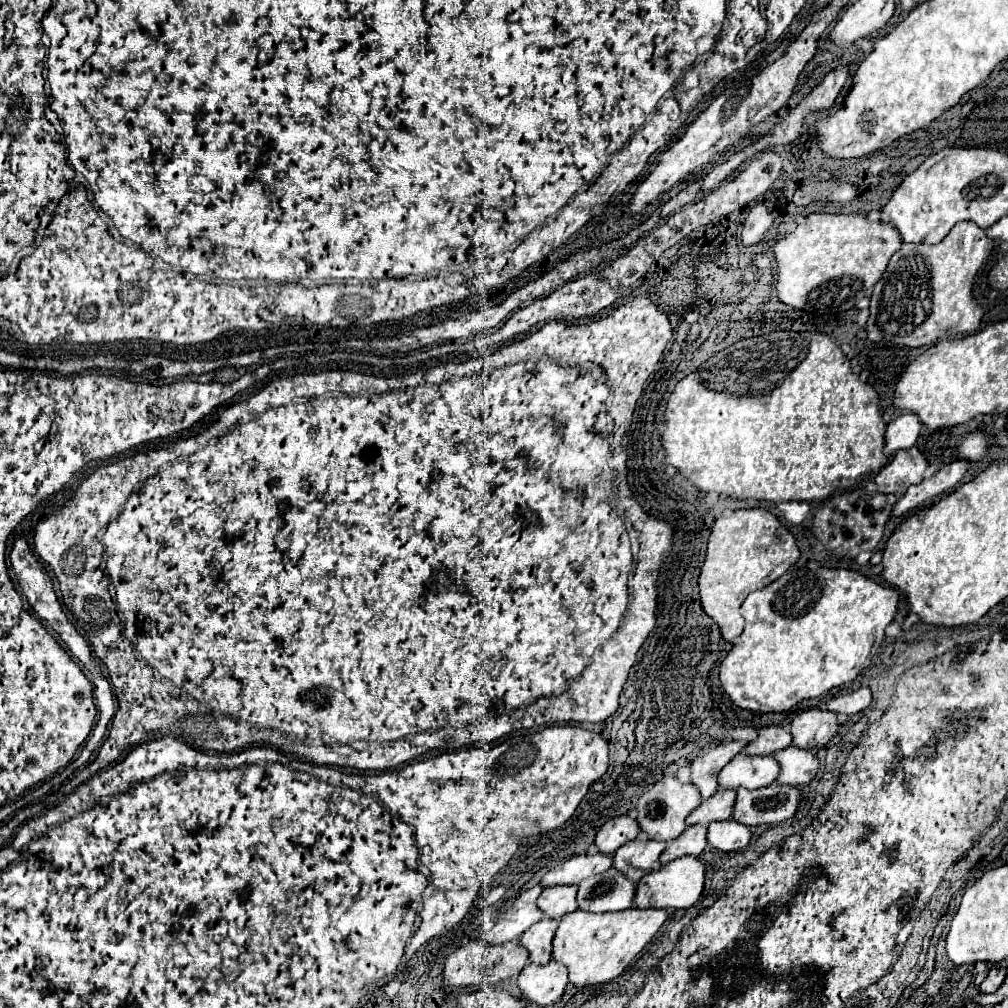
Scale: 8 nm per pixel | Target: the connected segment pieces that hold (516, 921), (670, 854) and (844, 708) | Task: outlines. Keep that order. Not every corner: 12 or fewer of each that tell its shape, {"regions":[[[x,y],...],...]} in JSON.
{"regions":[[[526,890],[502,920],[484,934],[490,944],[518,940],[542,918],[536,898]],[[694,824],[660,854],[660,864],[680,856],[698,858],[706,848],[706,826]],[[870,688],[830,698],[828,710],[858,714],[872,702]]]}

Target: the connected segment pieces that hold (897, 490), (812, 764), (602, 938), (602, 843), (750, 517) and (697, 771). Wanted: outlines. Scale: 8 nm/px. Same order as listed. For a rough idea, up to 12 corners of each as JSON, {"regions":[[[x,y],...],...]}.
{"regions":[[[918,448],[900,450],[878,472],[882,494],[922,482],[928,462]],[[788,746],[772,756],[780,764],[778,784],[808,784],[816,756]],[[666,910],[566,914],[552,960],[574,986],[614,980]],[[618,816],[600,826],[594,844],[612,854],[634,840],[640,828],[634,818]],[[764,508],[714,522],[698,586],[724,640],[746,596],[798,562]],[[726,742],[690,762],[702,800],[716,792],[718,772],[746,746]]]}

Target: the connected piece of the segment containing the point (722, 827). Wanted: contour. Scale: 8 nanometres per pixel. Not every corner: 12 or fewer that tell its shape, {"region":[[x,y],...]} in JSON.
{"region":[[734,820],[710,822],[708,842],[724,852],[742,850],[750,830]]}

